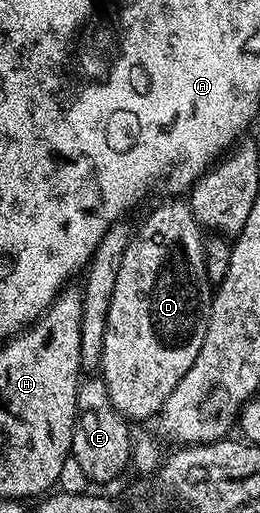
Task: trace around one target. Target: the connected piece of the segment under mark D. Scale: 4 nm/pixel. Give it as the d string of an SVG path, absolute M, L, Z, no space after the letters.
M178 197L171 198L166 202L170 203L160 204L143 221L142 228L139 231L137 229L133 232L131 241L124 250L124 259L121 262L120 273L117 274L116 278L116 287L112 292L111 304L108 307L107 328L104 331L104 345L100 364L100 377L106 383L108 397L112 397L112 405L128 421L150 419L153 415L155 418L161 412L164 401L168 401L168 393L172 393L172 389L176 389L176 385L180 385L180 377L184 377L184 373L188 373L188 369L192 369L192 361L196 361L196 353L200 353L200 345L204 345L204 333L208 325L208 317L210 316L212 284L208 273L204 269L204 249L202 248L202 240L204 238L203 228L194 220L189 202L183 201Z

